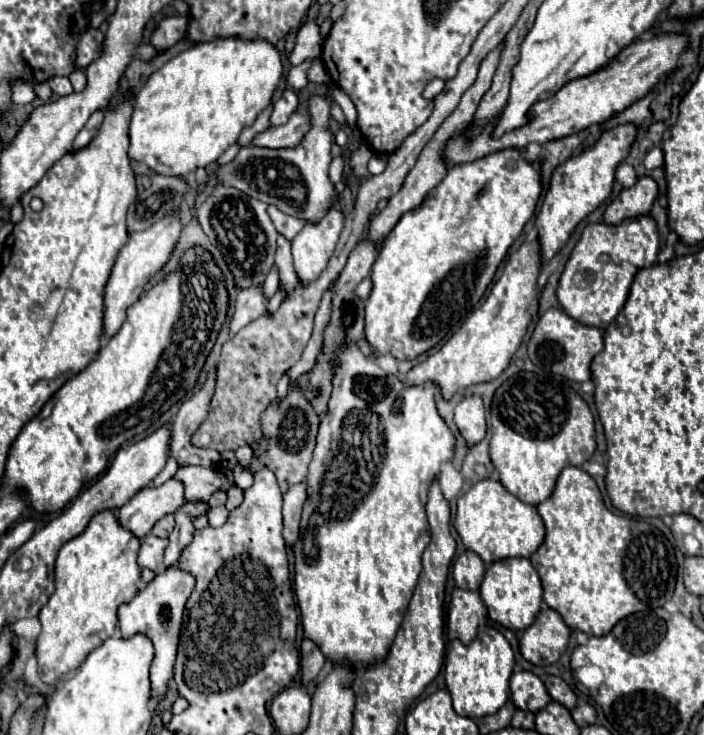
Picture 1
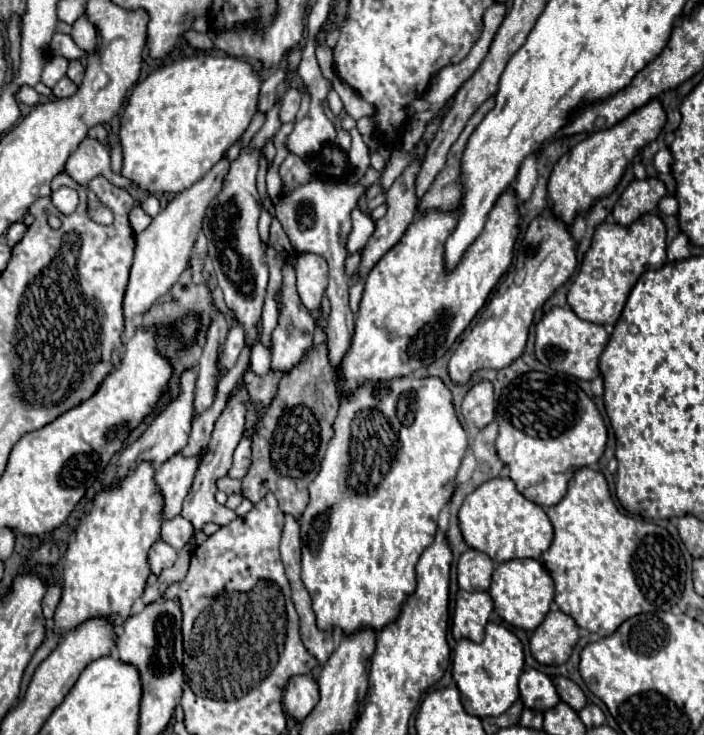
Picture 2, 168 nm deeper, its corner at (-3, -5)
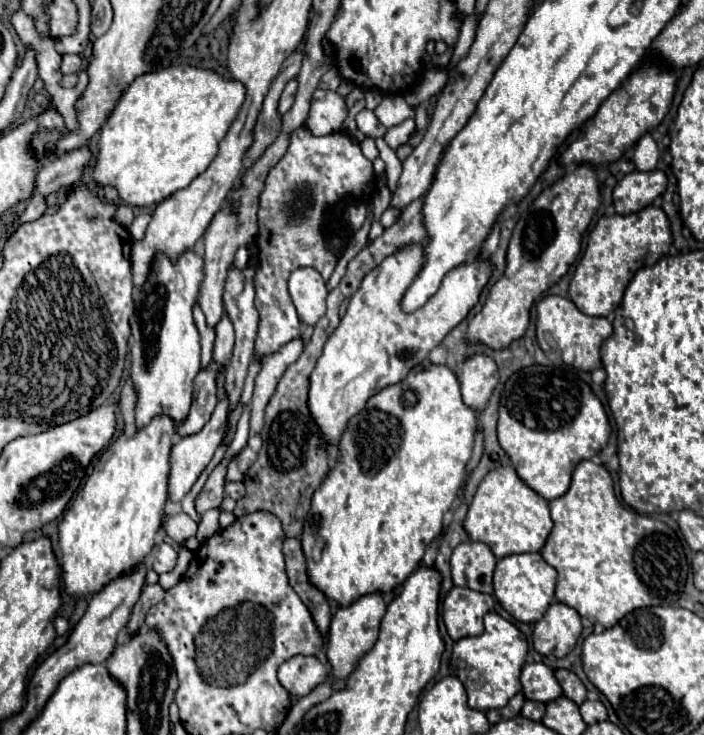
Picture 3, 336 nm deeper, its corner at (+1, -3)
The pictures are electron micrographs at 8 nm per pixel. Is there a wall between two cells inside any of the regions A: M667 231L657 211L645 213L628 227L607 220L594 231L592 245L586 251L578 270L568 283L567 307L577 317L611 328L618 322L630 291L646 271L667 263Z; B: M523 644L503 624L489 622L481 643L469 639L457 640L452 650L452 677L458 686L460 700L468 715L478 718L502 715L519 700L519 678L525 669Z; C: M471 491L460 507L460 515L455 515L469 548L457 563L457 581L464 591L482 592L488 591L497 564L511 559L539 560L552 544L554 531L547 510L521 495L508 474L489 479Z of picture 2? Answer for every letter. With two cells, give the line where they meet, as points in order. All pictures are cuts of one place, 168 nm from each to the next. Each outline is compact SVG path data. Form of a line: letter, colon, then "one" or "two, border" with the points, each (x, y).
A: one
B: one
C: two, border (469, 548), (475, 548), (483, 552), (496, 564)

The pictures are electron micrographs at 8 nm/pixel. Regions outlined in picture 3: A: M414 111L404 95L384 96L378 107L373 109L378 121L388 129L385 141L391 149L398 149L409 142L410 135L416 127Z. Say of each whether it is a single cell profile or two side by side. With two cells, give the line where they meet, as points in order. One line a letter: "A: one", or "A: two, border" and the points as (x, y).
A: two, border (412, 118), (408, 117), (393, 128), (388, 129)

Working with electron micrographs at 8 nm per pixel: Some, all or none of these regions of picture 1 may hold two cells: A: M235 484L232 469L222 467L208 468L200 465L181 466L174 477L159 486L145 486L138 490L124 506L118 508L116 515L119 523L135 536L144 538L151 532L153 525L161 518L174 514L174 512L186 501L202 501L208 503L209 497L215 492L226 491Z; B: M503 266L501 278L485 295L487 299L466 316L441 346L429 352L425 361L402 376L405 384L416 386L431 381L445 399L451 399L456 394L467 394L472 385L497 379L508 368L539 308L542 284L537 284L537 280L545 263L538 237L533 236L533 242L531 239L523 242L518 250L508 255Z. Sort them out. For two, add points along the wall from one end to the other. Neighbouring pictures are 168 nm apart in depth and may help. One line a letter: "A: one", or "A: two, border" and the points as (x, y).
A: two, border (174, 477), (178, 478), (183, 484), (183, 493), (186, 500)
B: one

